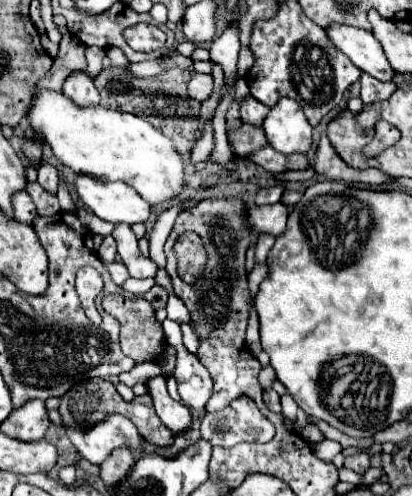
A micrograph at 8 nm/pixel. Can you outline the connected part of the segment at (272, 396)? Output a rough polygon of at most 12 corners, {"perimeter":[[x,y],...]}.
{"perimeter":[[273,389],[263,392],[267,408],[274,413],[281,413],[281,401]]}

